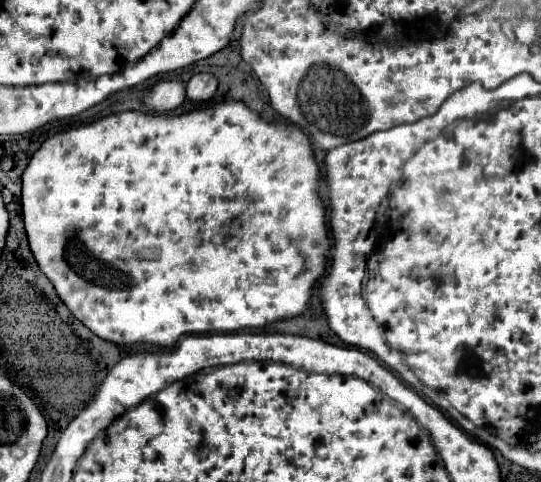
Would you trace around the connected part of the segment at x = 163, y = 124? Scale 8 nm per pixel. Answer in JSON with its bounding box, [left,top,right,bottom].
[21,101,329,347]

